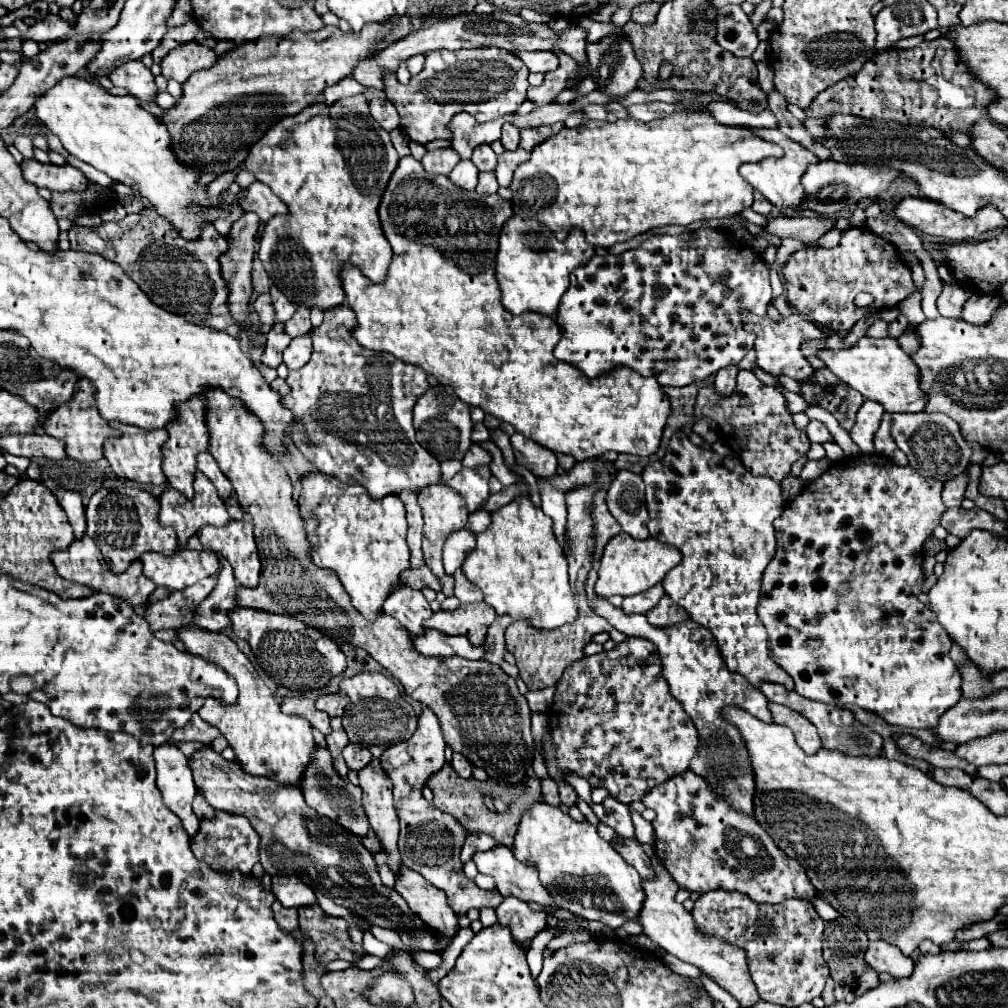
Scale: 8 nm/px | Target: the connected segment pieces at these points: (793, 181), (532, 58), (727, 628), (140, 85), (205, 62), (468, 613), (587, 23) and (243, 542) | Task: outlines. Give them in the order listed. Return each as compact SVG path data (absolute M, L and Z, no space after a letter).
M747 127L749 131L753 131L755 135L759 135L761 139L767 139L775 145L779 145L785 155L783 157L765 157L759 163L745 163L741 165L739 173L743 175L745 181L749 181L757 191L763 193L765 199L769 199L775 207L799 207L803 197L805 197L805 189L801 185L801 175L807 171L809 163L817 163L817 155L813 155L809 149L805 149L801 143L789 139L787 135L783 135L779 129L761 129L761 127Z
M515 51L515 57L519 57L529 71L541 71L541 73L557 69L559 63L551 51Z
M681 429L673 433L665 457L643 469L643 481L647 483L647 527L651 537L677 547L683 555L681 563L663 579L665 593L675 603L679 603L695 623L707 627L713 633L721 657L731 671L745 675L747 681L755 687L759 687L761 681L771 681L793 689L793 679L769 657L767 631L755 611L761 589L761 575L775 555L773 521L781 515L785 505L781 485L769 477L751 475L735 455L723 457L711 449L693 445Z
M141 61L123 63L121 67L117 67L117 71L107 73L107 77L115 87L125 87L137 99L153 101L153 97L157 95L153 75Z
M187 41L187 43L181 43L179 47L171 49L163 57L161 75L183 83L193 71L211 67L215 63L215 59L217 59L217 55L213 49L209 49L197 41Z
M467 603L459 609L445 613L433 613L431 619L427 619L427 627L433 627L437 631L443 631L447 635L465 635L473 645L483 645L487 627L495 621L495 611L487 603Z
M581 17L577 21L577 25L579 27L585 27L589 41L599 41L601 37L605 37L605 33L609 35L615 29L613 23L599 23L599 21L593 21L591 17Z
M229 521L225 527L205 525L199 539L205 549L217 549L231 563L239 585L257 587L261 563L251 521Z

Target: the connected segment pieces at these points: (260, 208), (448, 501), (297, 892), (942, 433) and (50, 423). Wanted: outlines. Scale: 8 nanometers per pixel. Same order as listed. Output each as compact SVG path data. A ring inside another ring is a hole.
M261 181L251 183L247 189L243 189L243 193L245 193L245 197L241 199L241 209L257 213L257 217L263 223L267 219L271 219L273 215L287 213L287 205L277 195L273 195L269 185L265 185Z
M439 483L439 485L433 485L433 487L425 487L419 493L417 501L419 501L421 509L423 509L423 519L425 519L425 525L423 525L423 555L425 555L425 563L433 571L433 575L439 579L441 591L445 593L445 597L451 597L453 595L453 577L443 571L441 551L443 551L443 545L445 545L447 537L453 531L463 529L465 523L467 523L469 511L465 507L465 499L461 499L461 495L457 495L457 491L451 491L451 487Z
M287 875L273 877L273 893L283 907L307 907L317 903L313 889L299 881L297 877Z
M905 413L893 415L893 439L897 447L907 455L909 465L929 479L949 481L967 469L971 459L971 447L959 431L959 423L945 413Z
M79 379L79 383L83 383L83 389L75 389L73 397L59 405L43 423L43 431L51 437L57 437L61 441L65 441L65 451L69 459L75 459L79 463L93 463L97 459L103 457L103 441L111 435L119 435L119 431L111 429L107 425L107 421L99 415L95 401L93 401L93 387L87 379Z

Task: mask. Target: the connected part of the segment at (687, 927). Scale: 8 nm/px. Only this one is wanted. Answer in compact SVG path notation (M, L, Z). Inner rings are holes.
M657 859L655 879L643 881L643 891L645 891L645 903L641 907L639 923L643 927L643 933L653 943L657 943L667 953L679 957L681 961L699 967L705 975L713 977L725 991L729 991L737 1001L741 1001L741 1005L751 1005L759 999L755 983L751 981L749 971L747 971L745 951L735 945L729 945L717 937L705 937L695 929L691 913L685 911L681 903L675 903L675 893L679 891L679 887L677 887L677 883L673 883L673 877L669 875L669 871L665 871L665 867L659 859Z

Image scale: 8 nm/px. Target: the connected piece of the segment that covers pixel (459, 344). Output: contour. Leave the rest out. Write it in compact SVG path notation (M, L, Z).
M401 157L379 205L381 227L393 247L385 281L373 285L371 279L361 275L359 267L349 263L341 269L345 301L357 315L357 325L351 329L353 339L367 349L389 351L397 359L421 367L437 377L439 383L449 385L467 405L481 407L485 413L511 423L539 445L571 455L577 461L593 459L607 451L655 453L669 415L669 401L657 379L641 377L629 367L615 367L613 375L589 379L577 367L553 357L553 347L559 341L555 319L535 311L511 315L503 309L495 277L495 257L501 227L511 215L511 205L499 195L461 191L449 177L429 175L417 159Z

